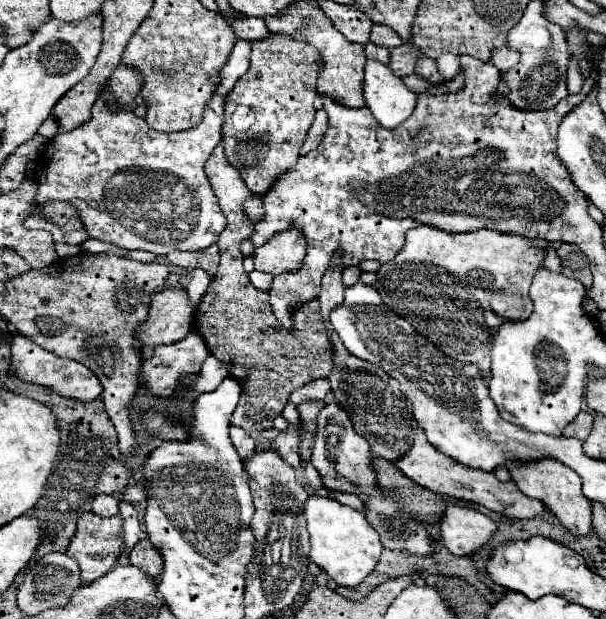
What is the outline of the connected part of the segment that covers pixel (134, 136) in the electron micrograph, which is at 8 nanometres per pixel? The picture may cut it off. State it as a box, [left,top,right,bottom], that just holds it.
[35,40,251,256]

